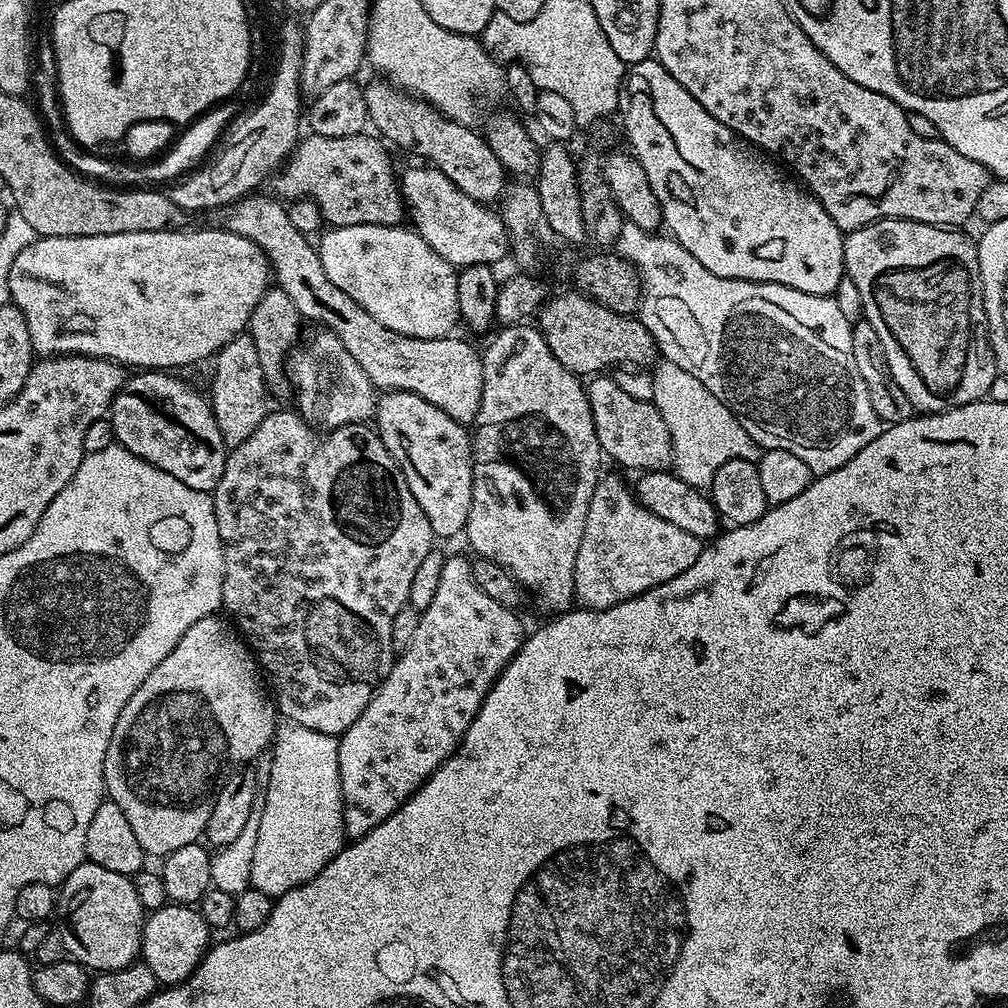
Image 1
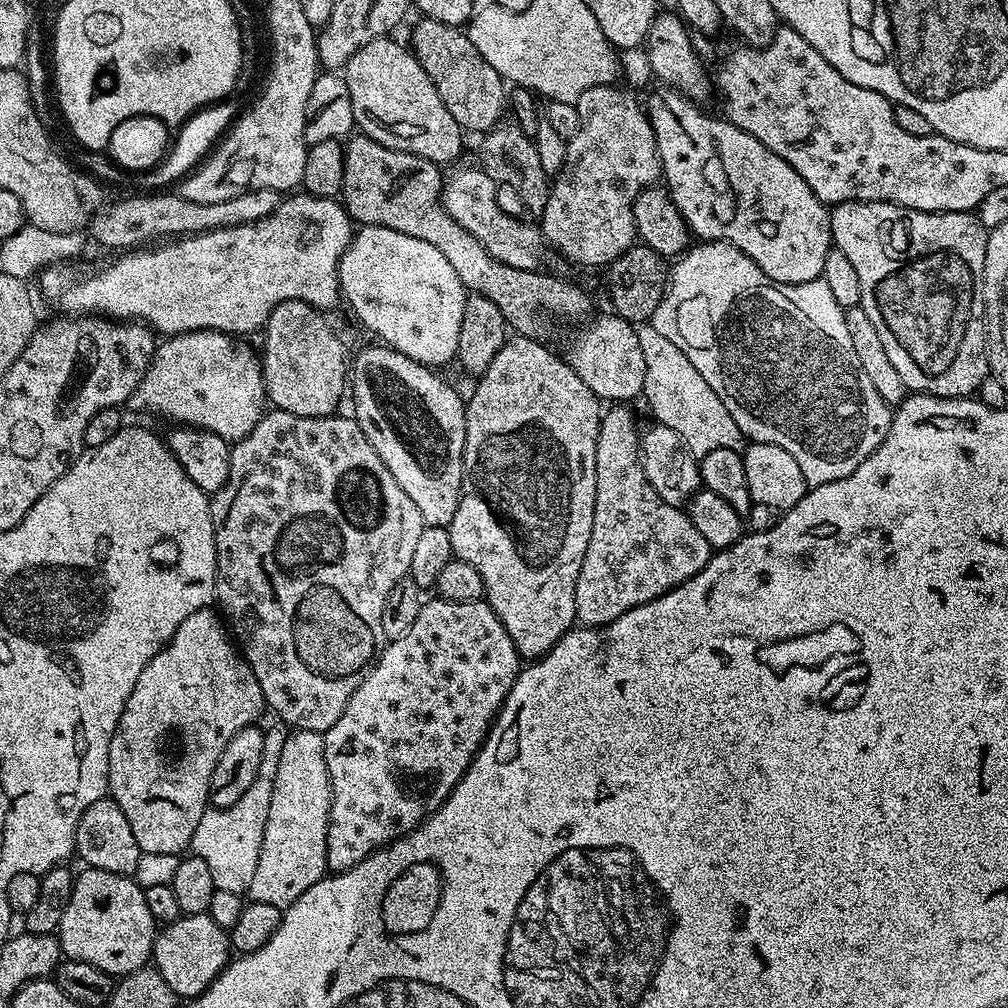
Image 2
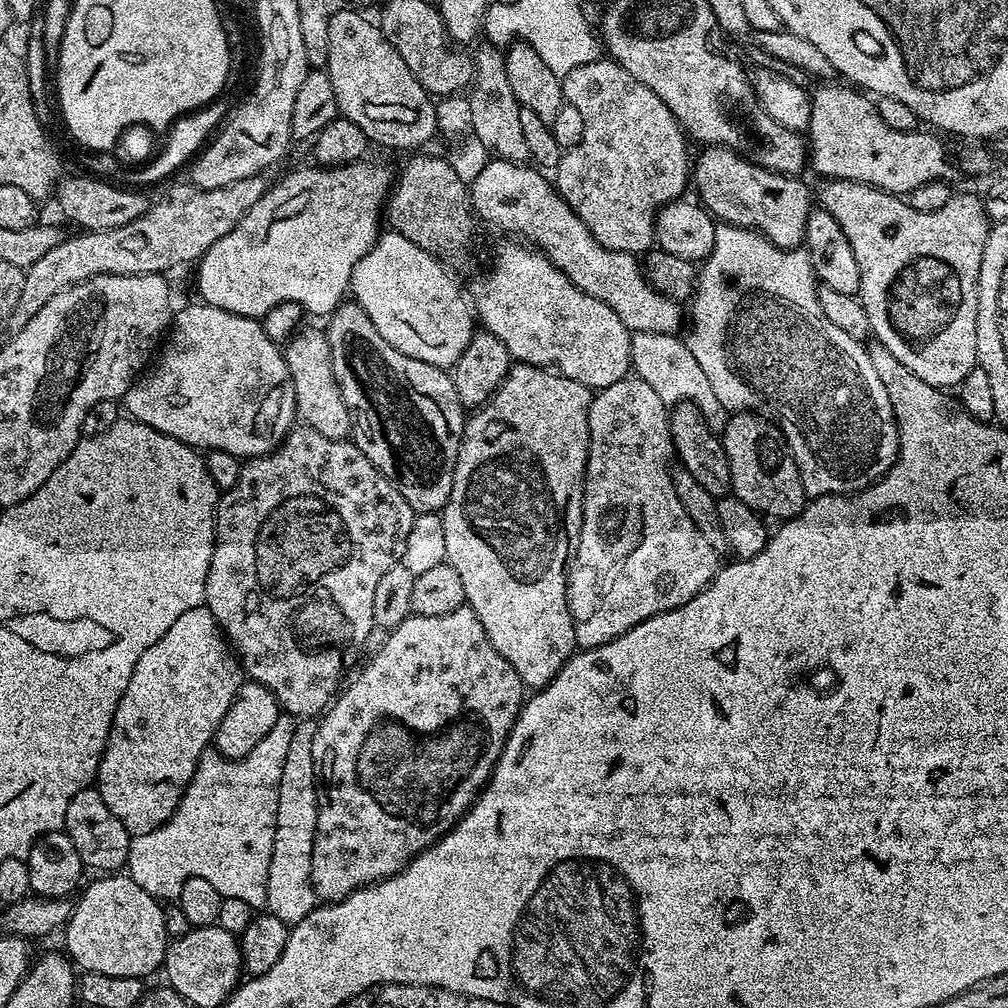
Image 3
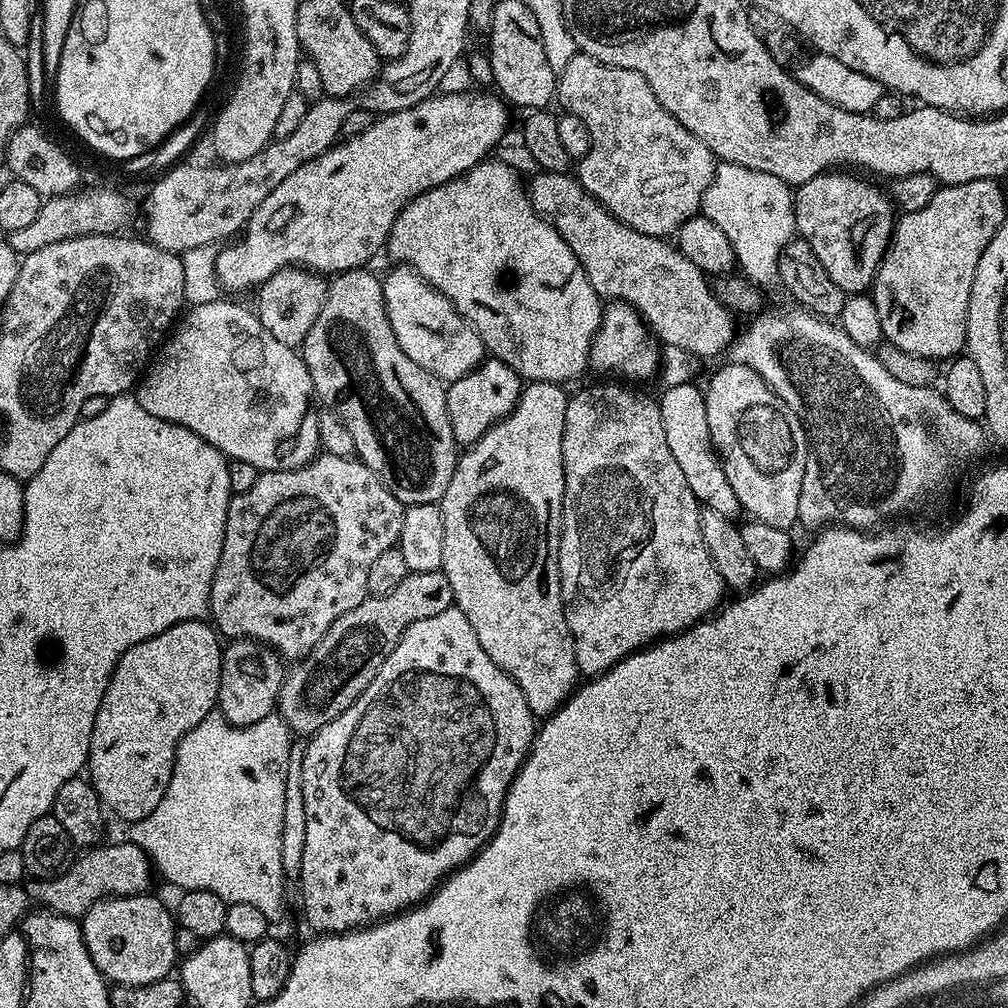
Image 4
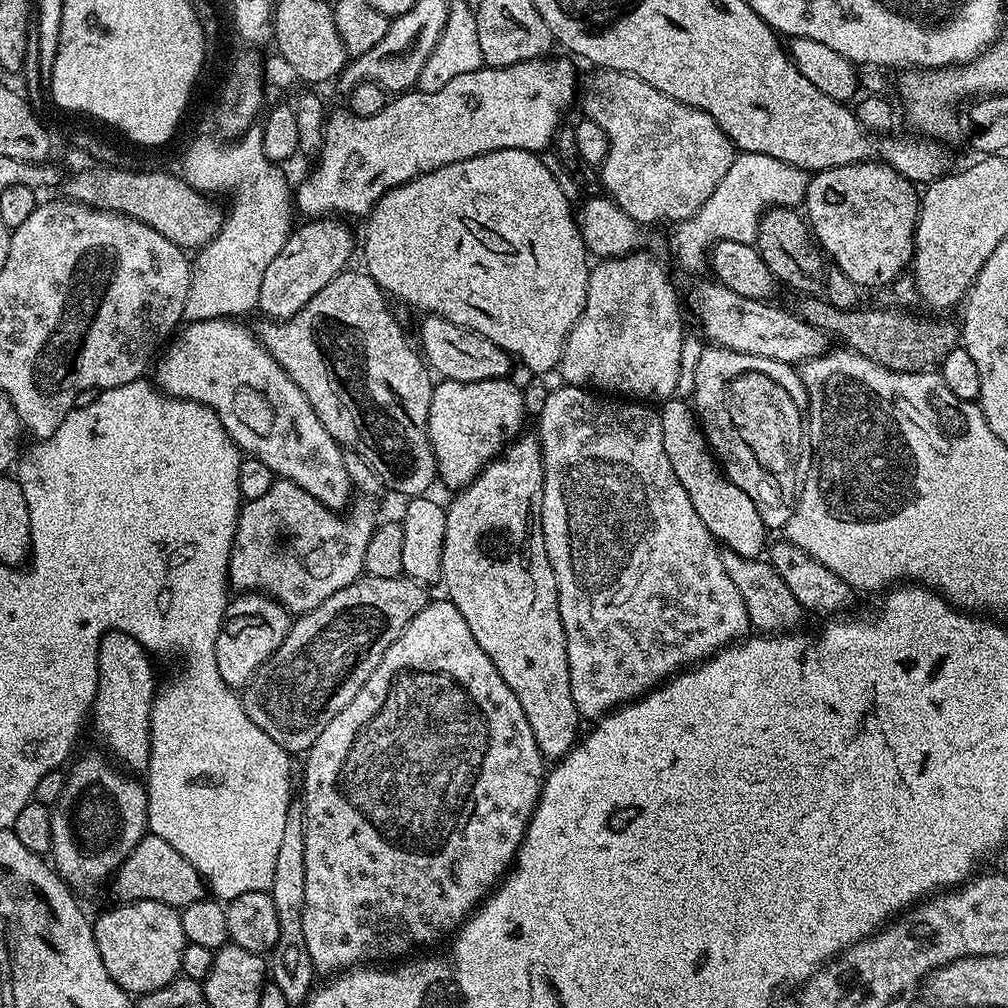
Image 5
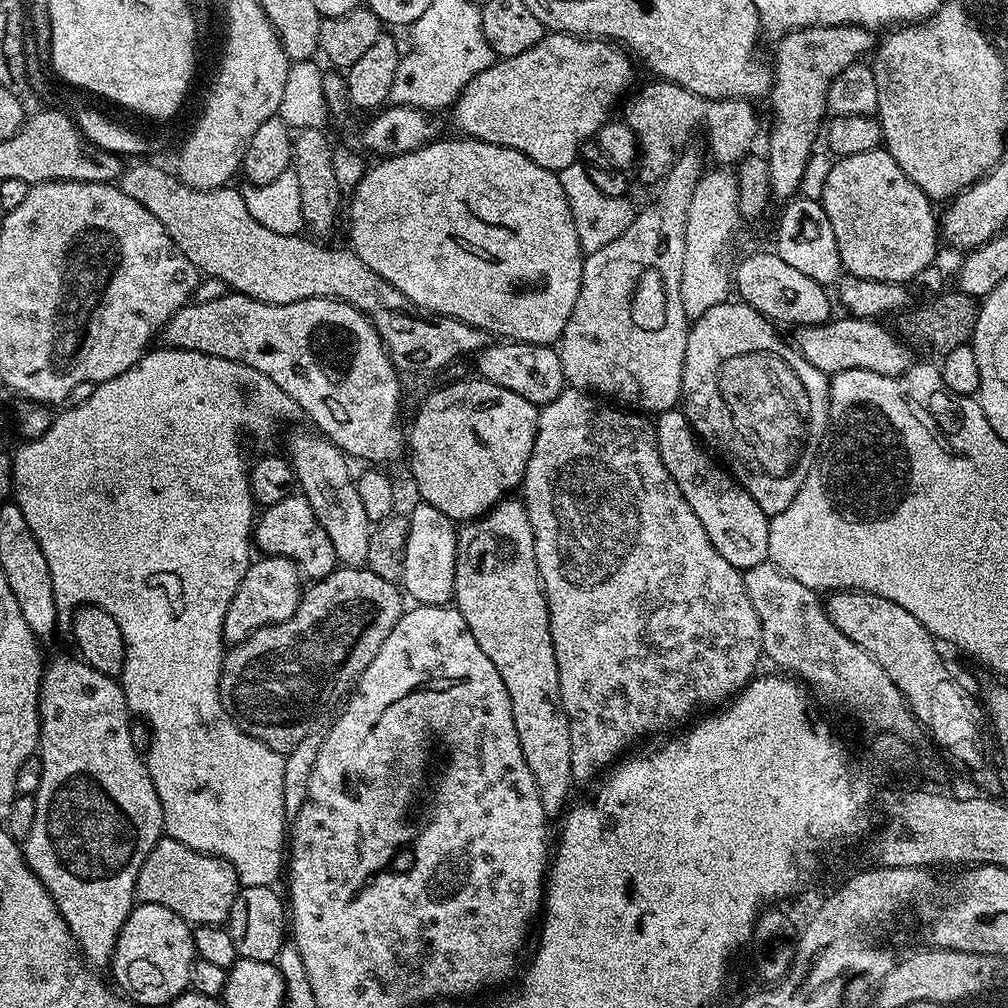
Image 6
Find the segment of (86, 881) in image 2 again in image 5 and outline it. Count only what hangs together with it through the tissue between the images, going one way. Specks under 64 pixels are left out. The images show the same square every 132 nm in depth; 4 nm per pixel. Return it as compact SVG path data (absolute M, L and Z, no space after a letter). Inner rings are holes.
M149 900L115 907L97 918L94 931L102 966L106 966L106 974L114 978L117 986L128 994L143 994L158 990L181 975L180 963L186 941L179 911Z

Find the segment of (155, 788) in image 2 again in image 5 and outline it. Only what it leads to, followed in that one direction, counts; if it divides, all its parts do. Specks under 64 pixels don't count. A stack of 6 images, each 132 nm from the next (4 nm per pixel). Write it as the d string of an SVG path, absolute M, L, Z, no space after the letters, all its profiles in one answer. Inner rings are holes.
M107 632L100 640L100 649L98 650L98 690L96 691L96 701L92 703L90 713L91 723L96 723L96 732L100 735L102 743L108 747L107 755L121 769L127 770L132 774L140 774L145 771L150 762L151 750L151 708L152 701L158 691L156 684L156 672L152 669L149 653L145 652L144 647L130 634L125 632Z

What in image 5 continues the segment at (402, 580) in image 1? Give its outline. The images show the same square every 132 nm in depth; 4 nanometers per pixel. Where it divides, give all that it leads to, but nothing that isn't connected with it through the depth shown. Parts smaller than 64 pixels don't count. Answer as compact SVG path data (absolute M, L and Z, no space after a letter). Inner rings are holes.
M277 479L270 486L270 490L266 490L266 494L243 501L230 550L229 585L240 594L259 590L266 596L274 597L292 614L314 610L314 606L326 602L330 594L338 594L338 590L350 586L364 572L366 546L370 546L374 521L377 519L372 502L364 503L368 504L353 503L341 514L322 506L322 502L318 502L314 494L306 494L302 486L289 480Z

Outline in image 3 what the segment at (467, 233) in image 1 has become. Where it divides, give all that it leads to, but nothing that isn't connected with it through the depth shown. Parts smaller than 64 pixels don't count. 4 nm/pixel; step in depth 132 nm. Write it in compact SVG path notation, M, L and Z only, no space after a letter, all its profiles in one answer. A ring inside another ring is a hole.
M489 159L488 164L482 168L482 172L470 183L470 199L473 213L480 216L488 224L509 232L509 237L519 238L527 242L537 252L541 252L551 264L566 276L578 290L590 294L590 298L598 298L598 302L606 302L618 318L631 333L649 332L650 334L676 334L680 328L681 305L670 298L666 298L644 277L641 261L633 253L610 250L590 234L586 222L574 214L574 210L563 200L560 193L556 191L556 185L551 179L548 180L543 171L527 163L515 164L512 160Z

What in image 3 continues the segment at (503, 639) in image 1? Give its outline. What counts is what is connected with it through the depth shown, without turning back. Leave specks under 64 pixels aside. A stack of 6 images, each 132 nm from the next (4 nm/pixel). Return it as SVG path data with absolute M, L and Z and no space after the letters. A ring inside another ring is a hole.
M467 606L450 614L437 616L408 616L402 623L387 633L384 645L376 652L376 657L357 674L348 689L345 687L333 699L316 726L314 738L314 762L318 777L318 822L314 834L314 854L312 855L312 889L324 902L345 900L351 892L366 884L375 884L388 876L396 876L414 859L419 852L425 852L432 844L437 844L451 828L471 808L484 785L492 779L492 771L508 741L510 730L518 718L520 708L526 699L526 689L522 678L514 674L514 666L490 646L482 622Z

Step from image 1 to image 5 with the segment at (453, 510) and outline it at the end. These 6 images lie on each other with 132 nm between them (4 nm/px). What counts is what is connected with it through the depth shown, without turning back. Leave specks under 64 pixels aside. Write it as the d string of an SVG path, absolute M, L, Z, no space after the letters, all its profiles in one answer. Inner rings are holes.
M345 270L338 273L336 277L331 278L330 282L326 283L326 286L322 287L318 294L315 294L314 298L306 302L288 320L261 319L258 339L263 344L264 349L274 358L274 362L278 362L278 366L282 366L282 370L286 370L286 374L292 379L294 386L298 386L298 390L302 390L302 394L306 394L306 402L310 402L310 406L314 406L314 414L318 414L322 426L326 426L326 430L335 438L337 444L343 446L349 452L356 452L362 458L366 458L366 462L370 462L370 466L378 474L381 485L385 489L393 488L398 495L404 496L403 498L422 496L429 491L428 487L432 483L435 485L438 480L434 450L430 446L430 438L428 437L430 398L432 397L434 380L430 375L430 369L423 355L413 345L413 349L408 345L408 340L404 337L404 332L400 329L395 314L388 309L390 300L384 289L378 287L374 282L374 278L368 275L367 271L359 271Z

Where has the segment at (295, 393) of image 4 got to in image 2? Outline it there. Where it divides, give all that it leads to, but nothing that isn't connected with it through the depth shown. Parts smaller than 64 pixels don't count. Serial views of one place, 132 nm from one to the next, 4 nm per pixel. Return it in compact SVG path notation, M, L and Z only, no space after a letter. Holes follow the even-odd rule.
M214 330L180 332L157 343L152 361L148 364L142 382L138 382L136 391L130 397L130 404L136 408L145 408L156 416L165 416L176 426L201 428L210 434L218 434L226 441L235 442L246 438L250 430L266 411L264 395L264 370L262 360L244 344L239 344L235 335Z

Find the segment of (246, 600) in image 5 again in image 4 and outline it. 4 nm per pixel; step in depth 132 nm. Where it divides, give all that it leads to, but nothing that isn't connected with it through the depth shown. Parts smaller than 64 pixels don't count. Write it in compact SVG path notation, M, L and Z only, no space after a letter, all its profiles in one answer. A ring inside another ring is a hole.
M236 638L229 644L232 645L223 649L222 678L216 699L218 712L226 718L226 722L239 728L254 726L254 722L262 722L262 718L277 711L286 668L276 649L258 640Z

